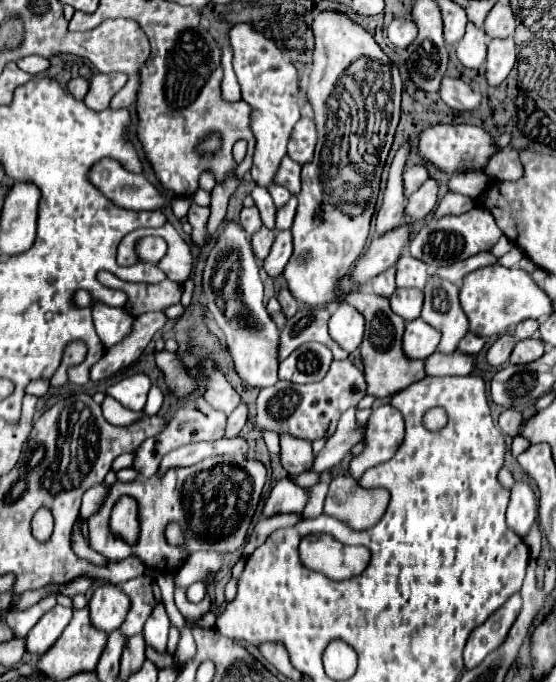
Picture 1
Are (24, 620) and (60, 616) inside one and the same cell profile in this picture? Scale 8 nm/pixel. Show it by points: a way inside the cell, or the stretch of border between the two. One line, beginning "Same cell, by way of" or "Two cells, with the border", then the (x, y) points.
Two cells, with the border (25, 638), (27, 638), (28, 633), (32, 630), (32, 627), (35, 627), (36, 623), (48, 611), (51, 611), (52, 607), (55, 607), (57, 604)

